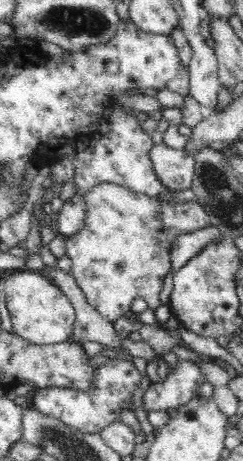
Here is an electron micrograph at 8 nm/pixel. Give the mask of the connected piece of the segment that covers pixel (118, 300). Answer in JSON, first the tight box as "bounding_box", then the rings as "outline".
{"bounding_box":[65,184,210,321],"outline":[[[101,184],[87,196],[87,217],[84,228],[65,239],[66,255],[72,261],[75,281],[86,295],[86,300],[108,321],[116,321],[130,310],[135,297],[142,297],[149,309],[157,309],[164,300],[168,278],[172,273],[171,250],[177,237],[193,233],[210,225],[206,209],[199,203],[159,203],[145,193],[136,193],[121,185]]]}

